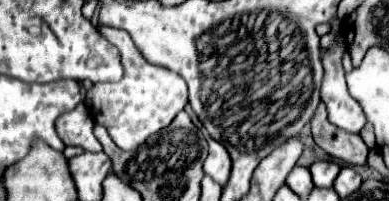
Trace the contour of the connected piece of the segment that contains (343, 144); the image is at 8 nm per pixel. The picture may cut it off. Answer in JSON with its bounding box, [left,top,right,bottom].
[311,102,369,166]

